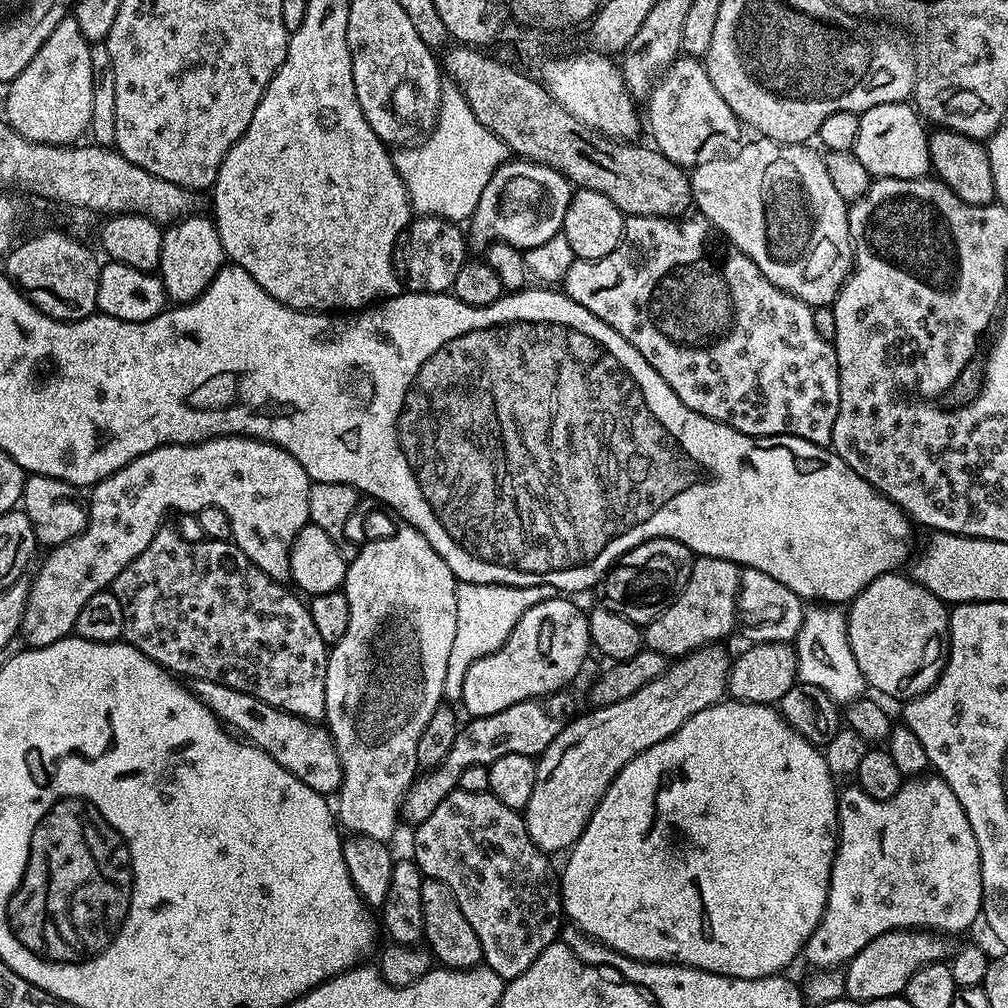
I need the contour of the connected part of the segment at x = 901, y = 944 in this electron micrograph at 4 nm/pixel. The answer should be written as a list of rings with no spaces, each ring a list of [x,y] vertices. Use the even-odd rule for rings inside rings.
[[[901,930],[887,932],[870,942],[853,960],[849,960],[843,973],[844,991],[850,1000],[877,1000],[903,993],[906,982],[922,966],[943,961],[944,944],[939,935],[928,930]]]

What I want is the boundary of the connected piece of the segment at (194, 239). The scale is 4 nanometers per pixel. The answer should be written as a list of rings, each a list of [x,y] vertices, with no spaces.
[[[200,215],[186,216],[163,229],[158,275],[164,284],[165,297],[176,304],[188,304],[199,298],[226,263],[215,223],[207,215]]]

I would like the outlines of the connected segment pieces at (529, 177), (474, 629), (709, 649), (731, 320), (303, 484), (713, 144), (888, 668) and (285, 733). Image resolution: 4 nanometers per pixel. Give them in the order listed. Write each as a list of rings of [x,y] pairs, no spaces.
[[[509,159],[486,182],[486,190],[482,190],[482,198],[478,198],[478,206],[467,225],[467,235],[473,245],[499,242],[521,250],[542,246],[542,242],[561,235],[573,191],[572,181],[558,170],[533,160]]]
[[[465,584],[456,585],[458,598],[458,626],[454,630],[454,643],[450,646],[450,659],[446,662],[446,686],[444,700],[459,701],[462,694],[462,682],[466,682],[466,670],[478,658],[494,654],[510,638],[514,626],[534,606],[547,600],[557,599],[554,586],[506,586],[505,584]]]
[[[714,643],[696,648],[669,665],[667,671],[654,682],[642,686],[638,694],[630,694],[630,698],[622,698],[622,702],[614,702],[610,706],[592,708],[585,716],[580,714],[569,720],[558,738],[554,738],[554,742],[550,742],[548,749],[540,753],[536,760],[534,791],[530,794],[530,802],[522,810],[524,825],[536,848],[545,854],[567,853],[582,834],[589,816],[606,794],[610,782],[615,780],[626,762],[630,762],[642,750],[650,750],[650,746],[673,736],[689,718],[698,714],[698,710],[706,710],[725,699],[733,657],[720,647],[724,646]]]
[[[699,214],[692,215],[681,219],[679,223],[673,222],[666,216],[627,217],[624,221],[624,239],[619,246],[601,260],[573,259],[570,270],[566,270],[564,275],[562,291],[574,302],[578,302],[578,306],[586,306],[590,314],[594,314],[599,320],[606,322],[606,326],[622,334],[622,338],[626,338],[626,342],[630,342],[630,346],[634,346],[634,350],[638,350],[638,354],[642,354],[642,358],[646,358],[646,362],[650,362],[650,366],[654,366],[654,370],[662,374],[670,390],[674,390],[674,394],[678,394],[678,398],[682,398],[682,402],[686,402],[690,410],[706,418],[714,418],[742,434],[797,436],[806,438],[823,448],[829,447],[834,434],[834,418],[838,418],[840,405],[840,375],[835,343],[828,341],[827,344],[824,341],[823,334],[816,329],[817,313],[809,304],[774,286],[774,282],[770,282],[770,278],[766,278],[766,274],[762,274],[762,270],[754,266],[752,259],[742,254],[742,250],[729,244],[706,217]]]
[[[215,436],[212,440],[202,441],[201,444],[163,444],[160,448],[155,448],[138,458],[134,458],[126,466],[122,466],[122,470],[110,474],[91,489],[92,504],[90,500],[87,505],[88,521],[84,529],[73,540],[67,540],[64,544],[55,545],[49,551],[52,553],[41,562],[40,569],[36,572],[36,577],[31,577],[28,585],[28,597],[26,598],[26,610],[22,614],[19,630],[23,643],[28,648],[41,648],[58,642],[63,636],[73,635],[82,606],[86,606],[86,602],[88,599],[94,598],[94,594],[111,589],[114,578],[118,578],[118,574],[122,574],[122,570],[126,570],[126,566],[130,566],[130,562],[134,562],[134,558],[138,558],[138,554],[142,554],[142,550],[146,550],[146,546],[150,546],[154,534],[165,523],[164,515],[171,508],[174,510],[173,513],[176,514],[195,514],[204,508],[222,510],[222,514],[226,514],[226,518],[230,518],[232,540],[240,547],[242,554],[246,554],[246,558],[250,558],[250,562],[254,562],[254,566],[258,566],[258,570],[262,570],[270,578],[281,582],[287,581],[290,577],[290,546],[294,542],[298,530],[302,530],[310,523],[308,511],[310,510],[310,490],[313,483],[314,481],[306,474],[306,470],[302,470],[302,466],[298,466],[298,458],[294,458],[286,450],[282,450],[265,440],[253,440],[251,436]]]
[[[681,55],[665,70],[652,87],[646,107],[646,128],[652,131],[651,143],[657,152],[685,170],[727,153],[741,139],[740,121],[722,94],[714,90],[714,82],[710,82],[703,63],[691,56]]]
[[[894,571],[874,578],[870,586],[863,588],[850,601],[846,611],[850,650],[854,650],[854,662],[858,662],[858,670],[862,670],[865,685],[869,689],[877,688],[881,692],[881,697],[893,696],[894,699],[900,700],[899,702],[907,702],[936,685],[936,680],[942,674],[945,662],[948,661],[946,637],[949,609],[944,601],[930,594],[930,590],[917,584],[911,575],[900,575],[899,571]]]
[[[192,680],[190,690],[216,715],[221,725],[235,730],[247,743],[270,754],[270,758],[274,758],[278,766],[290,770],[290,774],[306,782],[310,790],[325,794],[335,794],[340,791],[342,766],[332,741],[332,734],[327,727],[278,710],[242,690],[222,686],[222,682]]]

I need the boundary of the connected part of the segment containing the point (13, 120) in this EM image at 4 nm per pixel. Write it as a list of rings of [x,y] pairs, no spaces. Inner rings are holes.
[[[69,14],[64,17],[62,22],[58,22],[54,34],[50,34],[50,38],[46,38],[46,42],[38,50],[38,54],[34,54],[34,58],[30,58],[30,66],[26,66],[26,70],[22,70],[22,74],[15,76],[7,85],[8,97],[4,100],[2,116],[14,131],[22,134],[22,138],[32,140],[35,144],[72,146],[81,139],[80,135],[88,132],[90,90],[92,89],[91,49],[92,44],[79,32],[78,22],[72,14]]]

